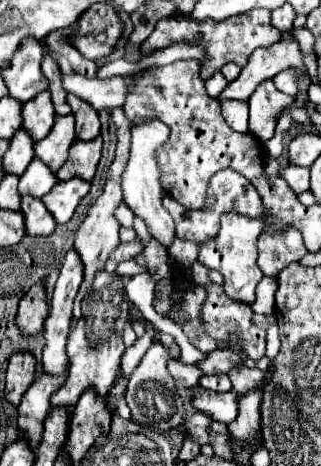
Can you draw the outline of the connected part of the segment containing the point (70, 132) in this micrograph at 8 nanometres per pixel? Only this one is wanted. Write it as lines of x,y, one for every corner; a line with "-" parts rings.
72,114
58,116
50,134
44,140
36,142
36,146
34,146
36,158
46,162
56,172
66,162
68,148
72,146
74,140
76,140
76,136
74,136
74,116

